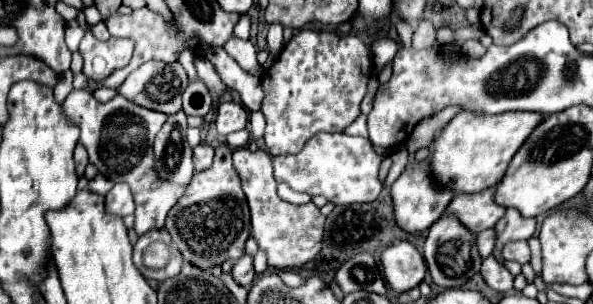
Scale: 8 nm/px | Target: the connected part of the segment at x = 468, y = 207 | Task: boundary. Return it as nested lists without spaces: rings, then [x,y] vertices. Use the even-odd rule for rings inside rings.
[[[493,187],[471,195],[457,193],[447,205],[443,217],[455,215],[461,221],[461,225],[465,225],[471,233],[481,233],[485,229],[491,229],[497,223],[497,219],[501,219],[505,213],[505,207],[497,205],[493,201],[493,195],[495,195]]]

